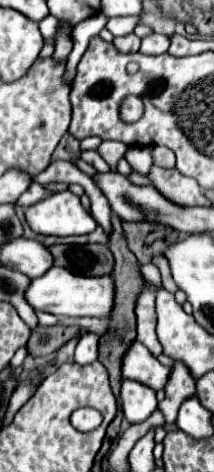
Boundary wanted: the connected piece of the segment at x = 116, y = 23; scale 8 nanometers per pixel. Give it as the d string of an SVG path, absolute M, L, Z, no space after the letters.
M118 16L118 18L110 18L106 28L114 34L114 36L126 36L132 34L134 28L138 24L138 16Z

